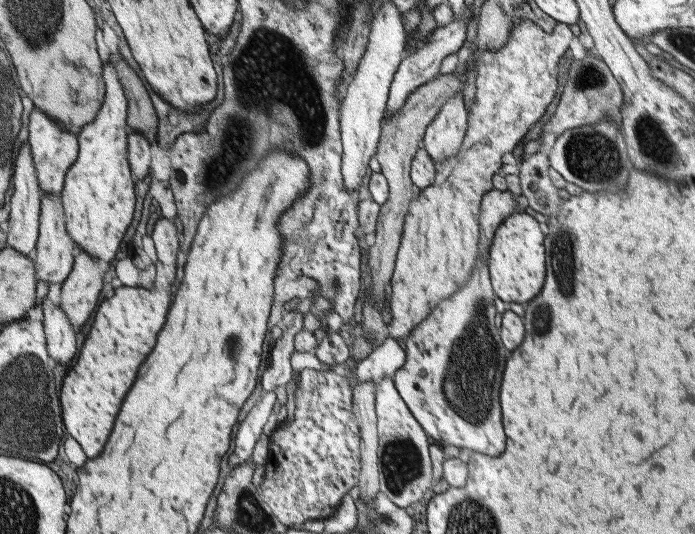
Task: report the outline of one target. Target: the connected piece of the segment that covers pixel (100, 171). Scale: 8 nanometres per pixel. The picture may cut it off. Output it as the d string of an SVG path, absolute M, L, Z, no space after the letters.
M112 62L105 66L105 78L108 81L108 100L104 103L99 117L95 122L86 125L79 134L81 151L79 161L71 168L67 176L63 201L68 215L68 230L79 243L80 250L88 251L92 256L108 261L118 258L118 252L123 247L127 232L134 221L139 219L137 212L138 193L135 173L132 170L130 158L131 140L133 129L129 126L131 102L128 98L126 87L116 66Z

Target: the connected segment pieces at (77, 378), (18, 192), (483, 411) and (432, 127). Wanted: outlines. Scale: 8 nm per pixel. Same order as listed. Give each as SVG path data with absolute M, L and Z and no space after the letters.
M164 216L157 221L152 237L158 257L154 264L158 270L155 287L124 285L118 287L115 295L101 304L94 328L90 332L90 344L86 342L80 360L70 370L70 376L66 378L66 386L62 390L68 430L74 438L80 440L90 458L98 458L104 452L124 400L134 388L142 364L154 352L158 336L168 322L173 286L179 276L181 234L174 220Z
M26 139L24 148L20 153L20 158L17 160L16 170L16 190L13 193L9 246L17 248L21 253L33 255L38 248L38 241L40 240L41 226L43 223L43 197L46 194L40 182L34 149L28 139Z
M491 190L483 196L481 225L485 241L479 244L479 264L463 288L441 302L412 331L411 337L406 341L405 363L393 377L395 388L414 418L426 434L443 448L454 446L500 456L506 446L498 394L504 364L510 352L506 352L494 320L496 306L492 302L496 294L490 286L486 246L493 243L490 240L494 238L496 229L502 222L519 210L517 206L516 198L510 191Z
M457 92L429 124L422 146L434 163L447 161L459 154L467 128L466 104L462 92Z

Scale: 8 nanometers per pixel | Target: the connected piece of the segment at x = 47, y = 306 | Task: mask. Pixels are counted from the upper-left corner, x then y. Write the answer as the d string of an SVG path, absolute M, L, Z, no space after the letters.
M50 298L44 300L43 309L45 310L45 330L48 336L48 350L56 360L62 364L72 362L78 352L78 332L72 326L70 316L64 312L63 307L54 304Z

